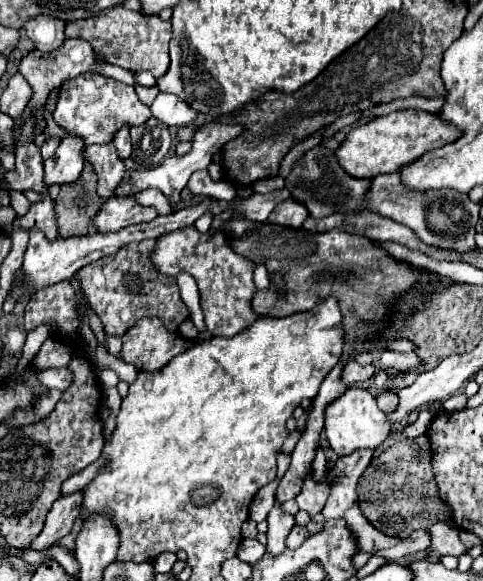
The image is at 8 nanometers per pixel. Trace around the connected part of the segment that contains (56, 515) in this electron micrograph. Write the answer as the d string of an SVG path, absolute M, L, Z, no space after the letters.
M82 489L56 499L50 513L46 515L42 533L34 539L30 549L42 551L46 547L52 547L54 543L58 543L58 539L64 537L66 533L70 533L74 521L80 515L80 507L82 507Z

